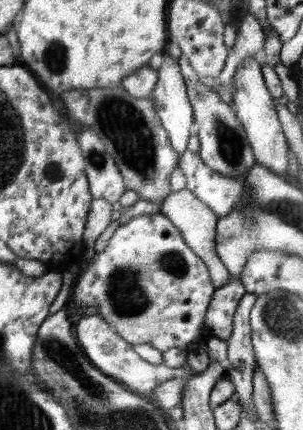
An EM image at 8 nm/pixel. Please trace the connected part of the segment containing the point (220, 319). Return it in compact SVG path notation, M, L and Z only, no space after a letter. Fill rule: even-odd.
M229 276L229 282L215 290L204 319L210 334L221 340L227 340L231 336L233 315L245 292L243 284L239 279L233 279L233 276Z

